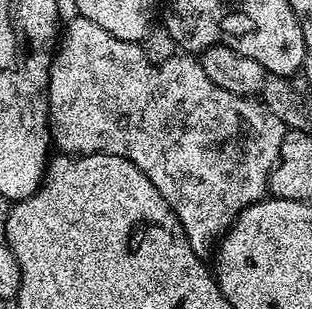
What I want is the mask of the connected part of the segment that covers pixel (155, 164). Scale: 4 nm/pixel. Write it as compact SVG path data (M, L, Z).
M82 16L66 23L65 33L58 39L57 49L51 59L51 71L47 81L47 117L51 124L51 137L54 145L59 146L58 149L62 153L72 156L112 154L127 158L137 168L141 168L141 172L145 172L145 176L149 176L149 180L155 185L157 192L161 192L161 196L165 196L165 200L173 208L177 220L181 220L193 252L197 252L200 256L212 253L217 239L226 234L227 229L235 223L235 218L245 208L268 197L271 169L274 168L275 162L279 158L281 140L285 133L283 122L273 112L267 110L258 97L235 95L233 92L211 83L209 76L202 70L201 62L194 57L176 56L156 64L145 57L140 43L117 40L117 36L105 32L105 28L101 28L101 24L93 24L93 20Z

